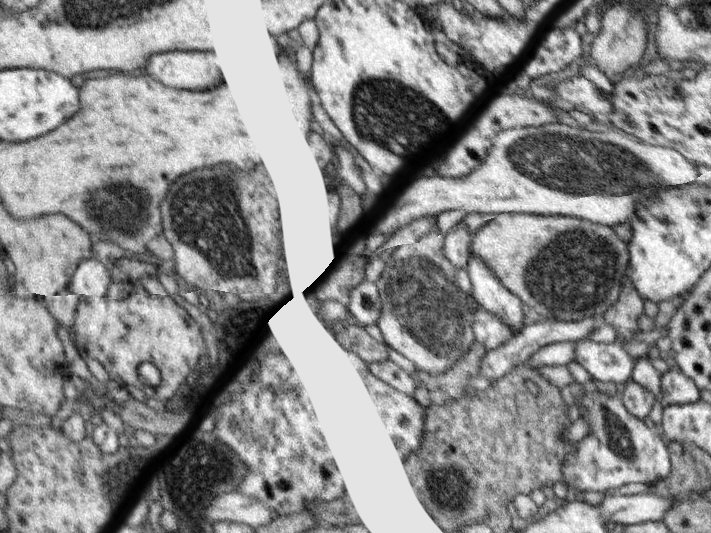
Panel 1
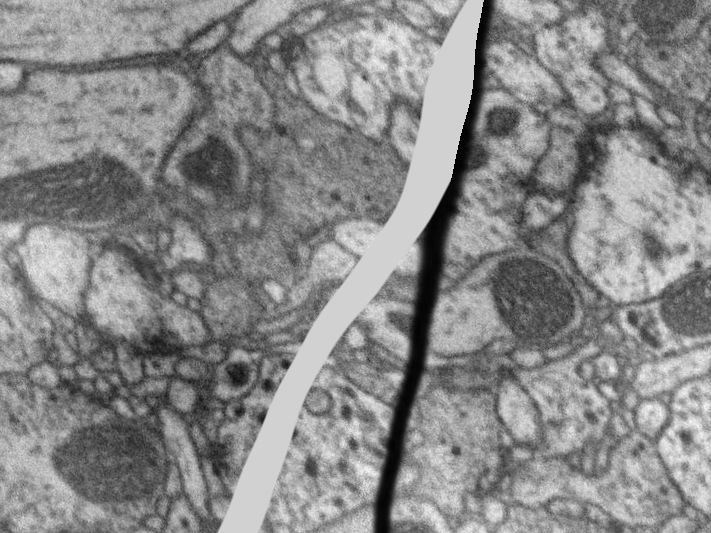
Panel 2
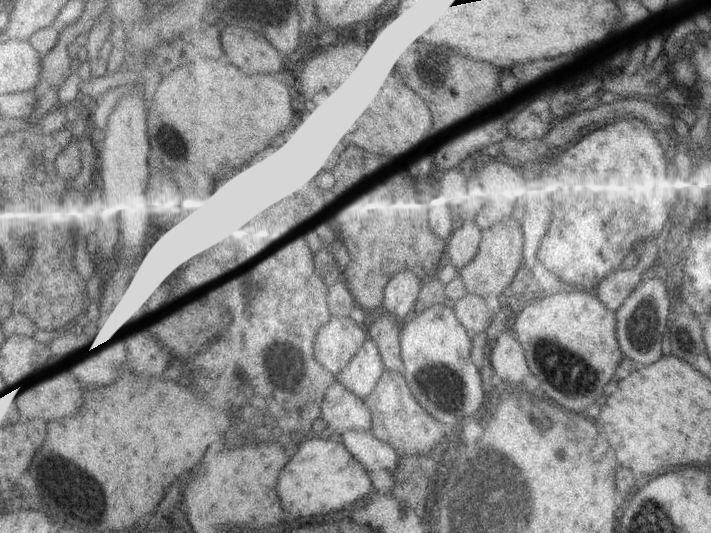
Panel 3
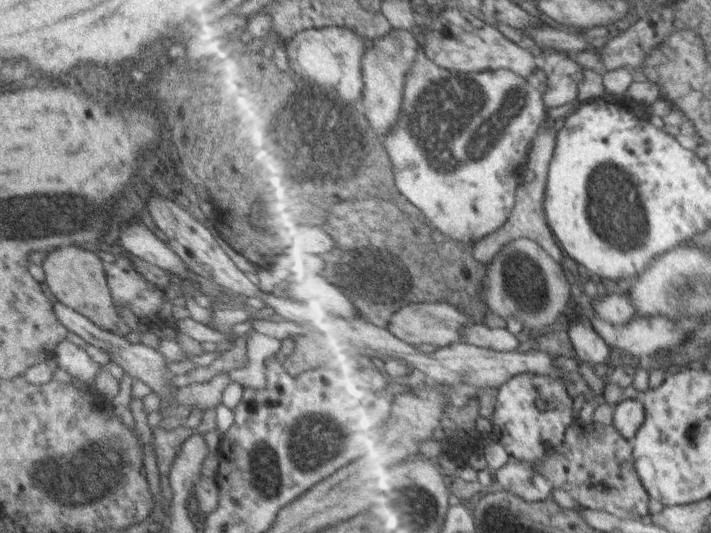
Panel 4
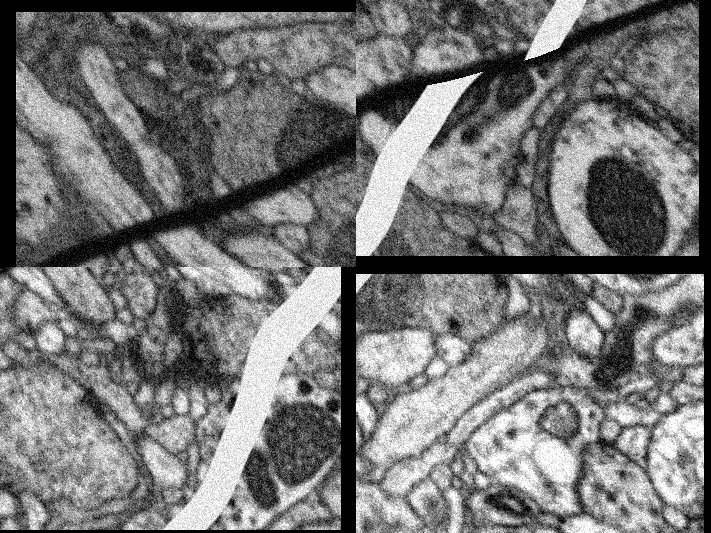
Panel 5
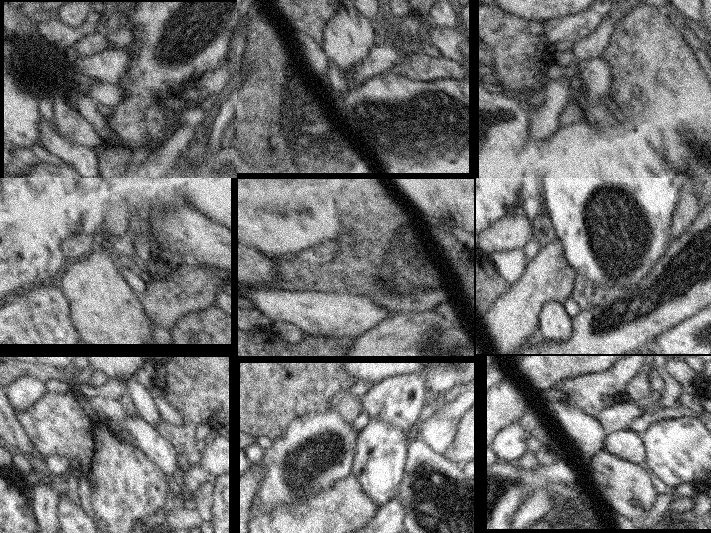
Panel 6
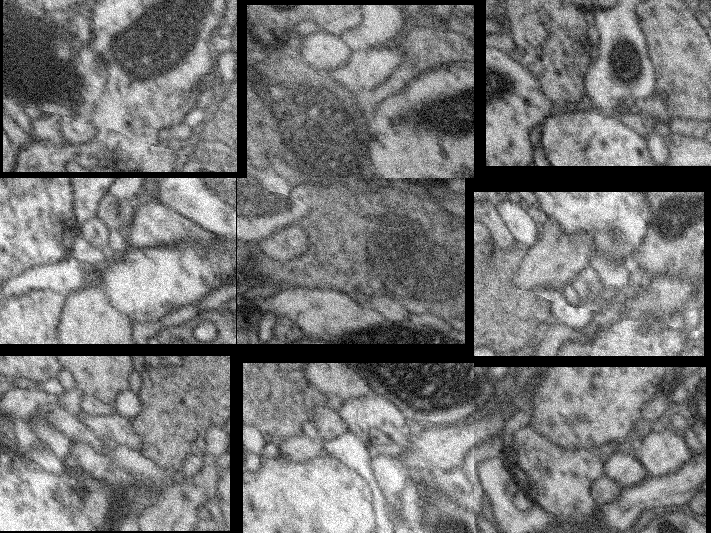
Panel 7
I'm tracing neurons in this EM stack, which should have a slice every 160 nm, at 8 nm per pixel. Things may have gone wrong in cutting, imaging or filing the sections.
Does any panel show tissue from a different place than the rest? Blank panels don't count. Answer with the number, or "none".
3

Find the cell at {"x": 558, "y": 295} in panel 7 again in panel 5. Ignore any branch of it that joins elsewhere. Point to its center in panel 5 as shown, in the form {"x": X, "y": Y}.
{"x": 586, "y": 337}

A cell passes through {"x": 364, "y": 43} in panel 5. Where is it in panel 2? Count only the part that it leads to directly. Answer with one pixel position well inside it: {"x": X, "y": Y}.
{"x": 408, "y": 132}

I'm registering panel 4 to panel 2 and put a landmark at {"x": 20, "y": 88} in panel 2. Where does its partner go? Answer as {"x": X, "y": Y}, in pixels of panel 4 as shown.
{"x": 30, "y": 102}

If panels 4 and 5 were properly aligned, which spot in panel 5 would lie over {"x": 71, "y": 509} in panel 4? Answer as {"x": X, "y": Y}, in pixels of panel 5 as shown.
{"x": 57, "y": 489}

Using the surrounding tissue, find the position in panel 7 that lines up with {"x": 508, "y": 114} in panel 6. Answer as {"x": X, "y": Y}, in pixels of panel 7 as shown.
{"x": 539, "y": 83}

